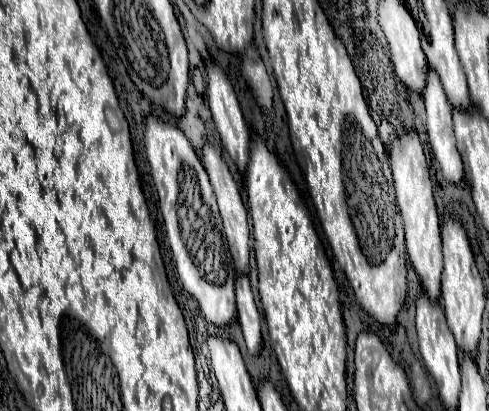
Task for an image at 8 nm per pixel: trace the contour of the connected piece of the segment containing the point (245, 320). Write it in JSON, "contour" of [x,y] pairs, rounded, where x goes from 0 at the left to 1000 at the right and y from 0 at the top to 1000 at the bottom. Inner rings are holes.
{"contour":[[[499,667],[483,672],[483,730],[487,730],[487,783],[503,827],[503,847],[515,866],[532,856],[536,822],[532,822],[532,759],[524,749],[511,681]]]}

